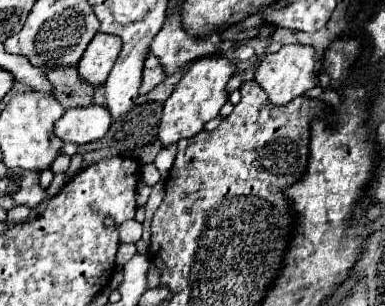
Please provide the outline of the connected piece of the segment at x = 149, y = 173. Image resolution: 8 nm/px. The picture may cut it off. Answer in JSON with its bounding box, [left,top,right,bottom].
[142,163,160,185]

